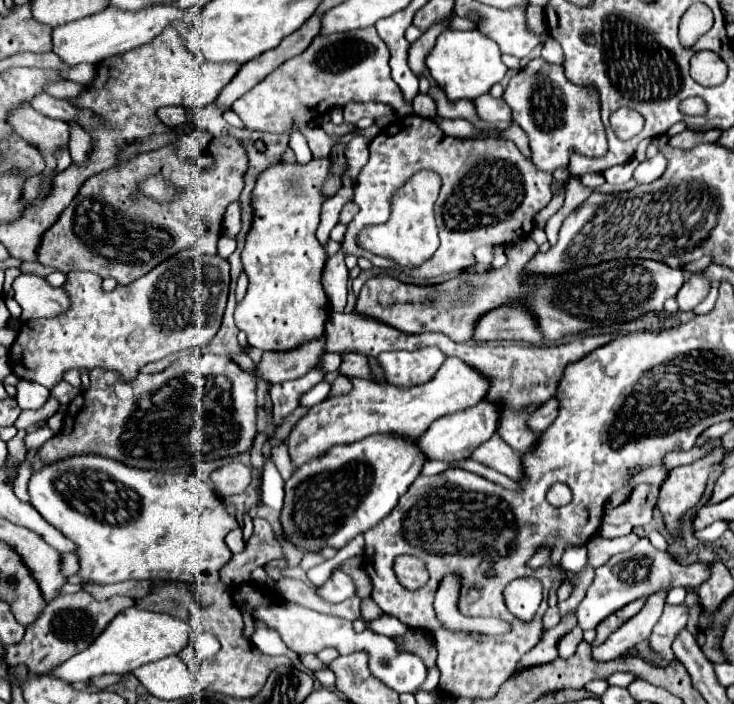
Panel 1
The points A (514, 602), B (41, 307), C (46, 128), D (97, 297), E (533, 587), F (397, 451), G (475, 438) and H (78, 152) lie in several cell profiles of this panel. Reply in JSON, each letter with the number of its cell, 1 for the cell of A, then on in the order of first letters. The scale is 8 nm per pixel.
{"A":1,"B":2,"C":3,"D":4,"E":1,"F":5,"G":6,"H":7}

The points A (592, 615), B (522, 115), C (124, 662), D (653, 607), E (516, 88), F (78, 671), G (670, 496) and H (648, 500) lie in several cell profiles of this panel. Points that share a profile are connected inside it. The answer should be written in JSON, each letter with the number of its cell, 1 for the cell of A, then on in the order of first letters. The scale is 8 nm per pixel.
{"A":1,"B":2,"C":3,"D":4,"E":2,"F":3,"G":5,"H":6}

